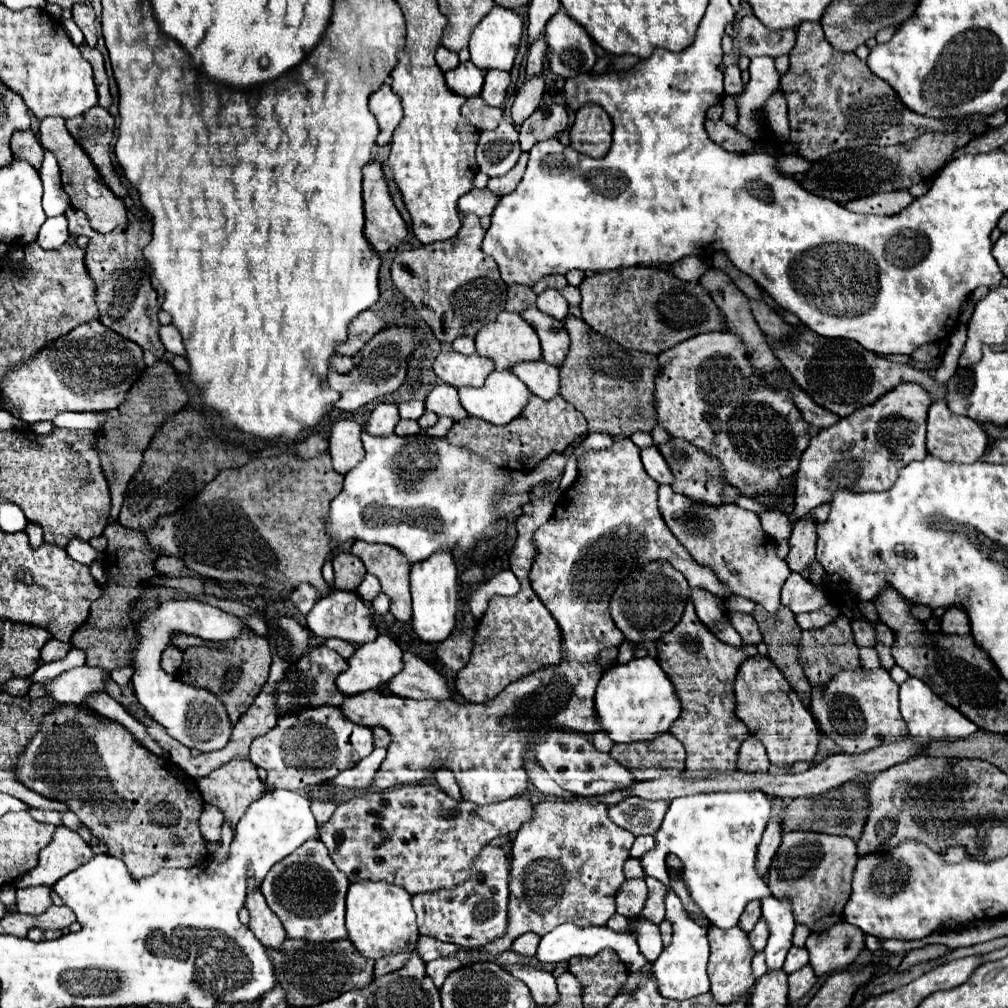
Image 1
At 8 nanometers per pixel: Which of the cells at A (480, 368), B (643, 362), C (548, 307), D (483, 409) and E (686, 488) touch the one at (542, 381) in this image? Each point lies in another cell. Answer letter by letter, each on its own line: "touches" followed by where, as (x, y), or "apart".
A: apart
B: touches (559, 381)
C: apart
D: touches (522, 381)
E: apart

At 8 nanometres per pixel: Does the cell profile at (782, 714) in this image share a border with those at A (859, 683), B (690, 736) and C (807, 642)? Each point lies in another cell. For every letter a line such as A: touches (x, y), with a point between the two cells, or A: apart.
A: touches (814, 719)
B: touches (735, 697)
C: apart

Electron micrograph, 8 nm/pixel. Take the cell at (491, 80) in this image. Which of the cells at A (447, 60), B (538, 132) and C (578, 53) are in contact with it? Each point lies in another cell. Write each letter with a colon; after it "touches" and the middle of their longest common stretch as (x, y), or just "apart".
A: apart
B: apart
C: apart

